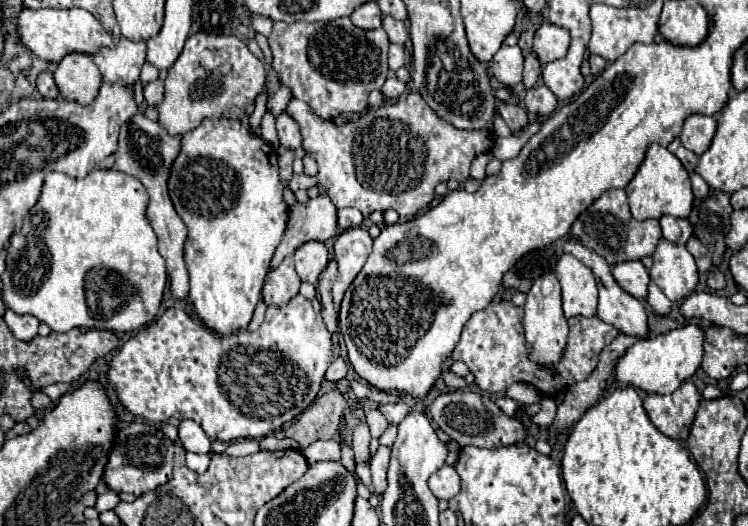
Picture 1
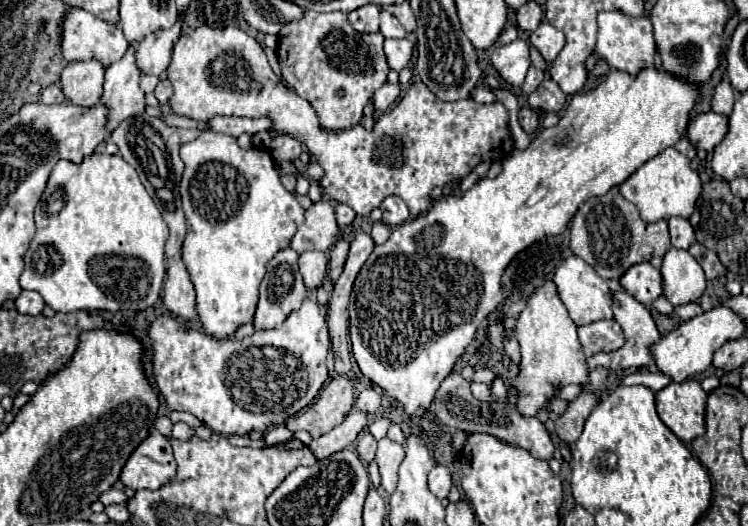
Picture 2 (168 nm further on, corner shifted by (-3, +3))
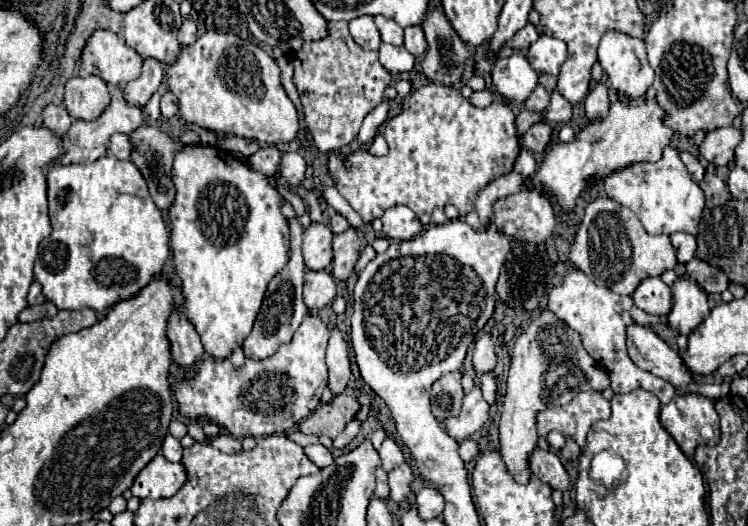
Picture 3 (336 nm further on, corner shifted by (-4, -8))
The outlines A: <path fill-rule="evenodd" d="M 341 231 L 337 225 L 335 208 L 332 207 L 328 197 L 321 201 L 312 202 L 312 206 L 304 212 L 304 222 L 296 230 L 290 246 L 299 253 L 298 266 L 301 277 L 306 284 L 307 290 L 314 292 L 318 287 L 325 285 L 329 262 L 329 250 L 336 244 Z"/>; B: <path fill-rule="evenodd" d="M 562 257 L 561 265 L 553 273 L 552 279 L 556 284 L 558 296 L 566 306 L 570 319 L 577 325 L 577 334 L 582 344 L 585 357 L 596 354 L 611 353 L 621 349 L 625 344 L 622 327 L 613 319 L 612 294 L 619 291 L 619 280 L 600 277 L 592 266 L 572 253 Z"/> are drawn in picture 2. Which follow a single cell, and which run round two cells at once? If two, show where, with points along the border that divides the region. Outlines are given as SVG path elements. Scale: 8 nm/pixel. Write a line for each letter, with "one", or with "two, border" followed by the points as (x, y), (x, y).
A: two, border (328, 252), (310, 249), (304, 250), (299, 254)
B: two, border (612, 318), (594, 320), (577, 326)

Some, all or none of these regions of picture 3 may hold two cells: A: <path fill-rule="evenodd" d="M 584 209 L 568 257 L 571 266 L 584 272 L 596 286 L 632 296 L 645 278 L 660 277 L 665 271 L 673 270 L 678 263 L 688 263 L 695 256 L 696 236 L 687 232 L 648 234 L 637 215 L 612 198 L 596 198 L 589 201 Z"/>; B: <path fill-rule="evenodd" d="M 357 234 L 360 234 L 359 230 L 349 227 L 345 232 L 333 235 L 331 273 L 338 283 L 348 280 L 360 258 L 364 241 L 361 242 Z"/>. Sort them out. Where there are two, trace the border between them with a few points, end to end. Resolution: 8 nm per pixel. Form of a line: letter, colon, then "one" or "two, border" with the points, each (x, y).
A: two, border (670, 235), (670, 242), (678, 262)
B: one

